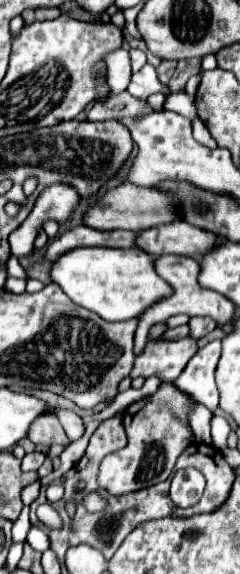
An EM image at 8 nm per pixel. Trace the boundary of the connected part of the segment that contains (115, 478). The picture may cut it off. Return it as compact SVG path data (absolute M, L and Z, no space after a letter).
M161 383L153 395L129 405L123 413L129 443L121 451L115 451L103 459L99 487L107 489L111 495L121 495L165 481L171 475L181 451L193 441L189 415L195 405L197 401L173 383Z

